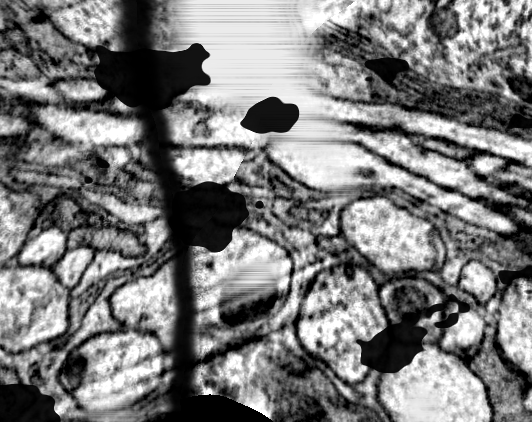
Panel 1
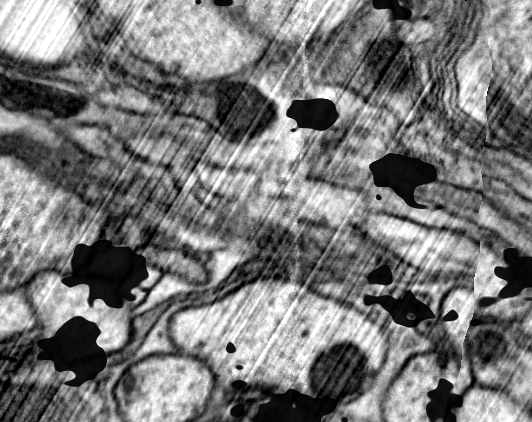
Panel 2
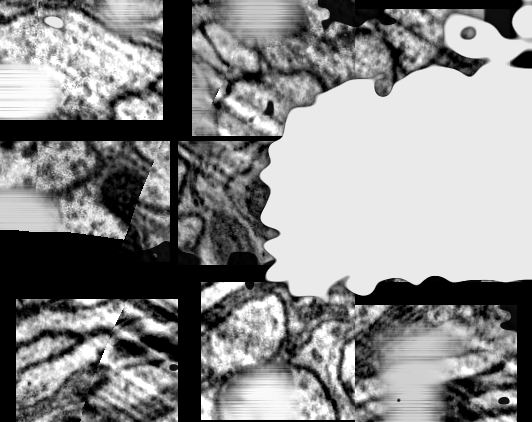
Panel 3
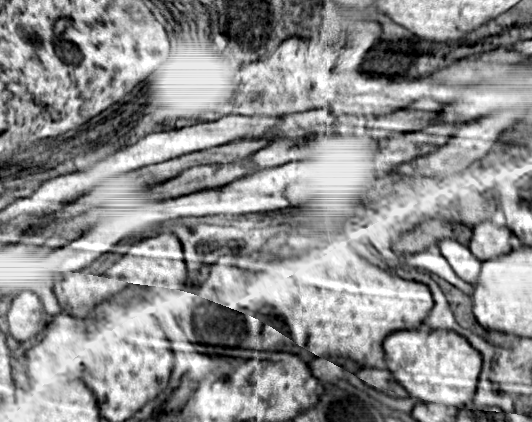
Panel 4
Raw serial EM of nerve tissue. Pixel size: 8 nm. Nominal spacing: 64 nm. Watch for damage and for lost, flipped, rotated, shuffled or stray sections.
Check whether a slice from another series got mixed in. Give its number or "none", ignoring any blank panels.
none

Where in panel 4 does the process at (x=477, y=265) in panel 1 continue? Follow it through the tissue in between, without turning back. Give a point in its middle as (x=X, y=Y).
(x=26, y=316)

